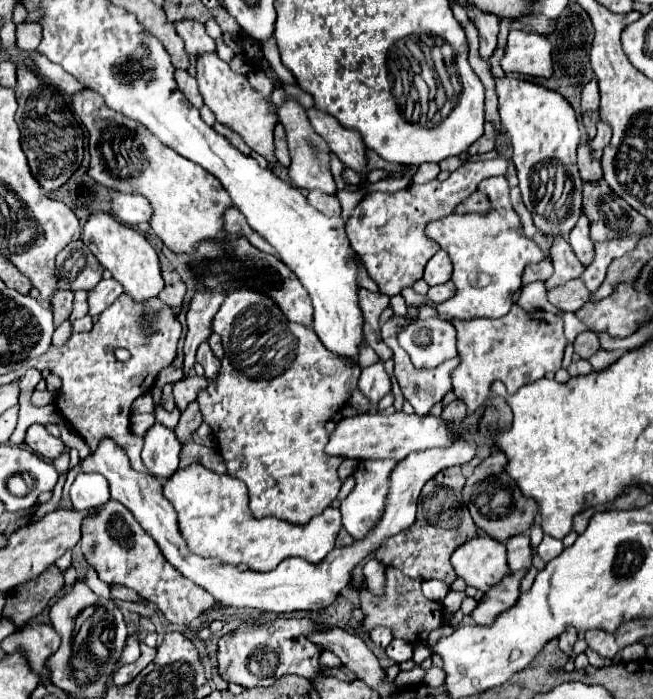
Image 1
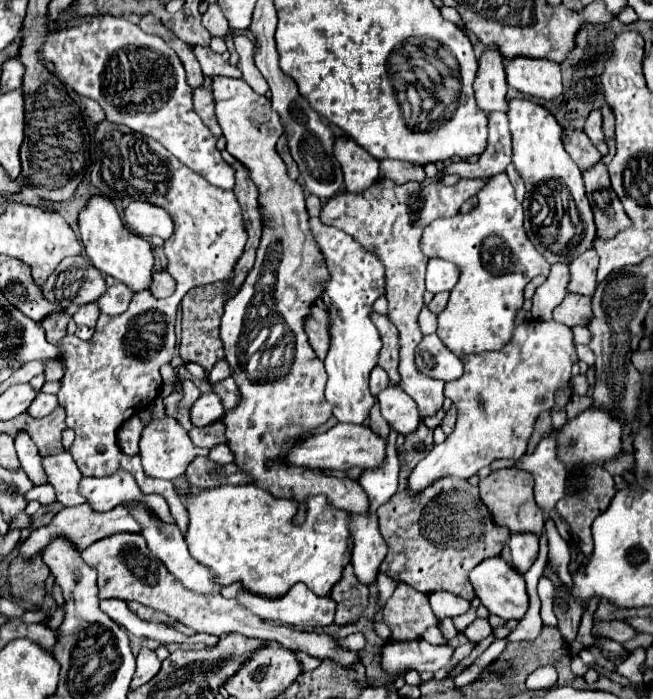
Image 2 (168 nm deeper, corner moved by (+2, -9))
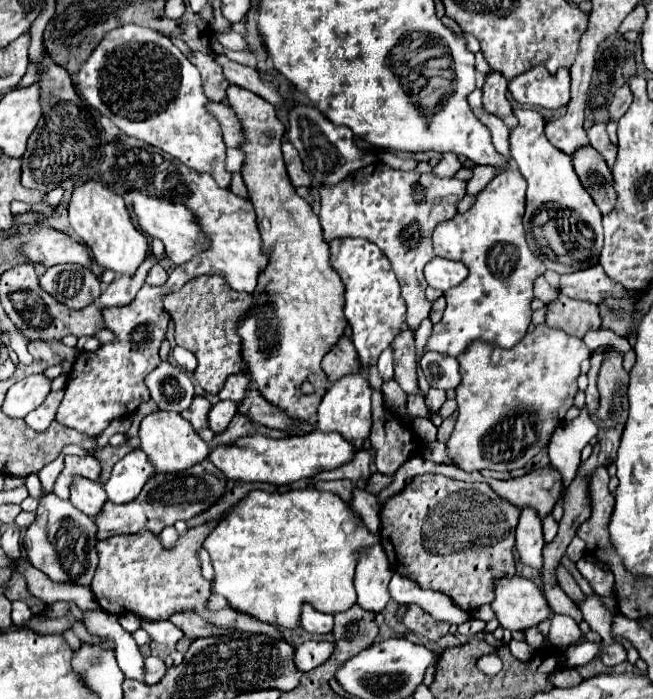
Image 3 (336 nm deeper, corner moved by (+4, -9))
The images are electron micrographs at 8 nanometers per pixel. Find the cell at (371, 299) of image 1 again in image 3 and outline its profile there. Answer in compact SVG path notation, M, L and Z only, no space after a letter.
M401 331L391 343L395 357L395 381L401 385L405 393L419 393L417 383L417 353L415 353L415 337L413 331Z

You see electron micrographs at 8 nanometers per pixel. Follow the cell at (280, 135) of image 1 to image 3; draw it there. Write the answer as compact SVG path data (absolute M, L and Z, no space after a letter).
M285 141L283 143L283 155L285 155L285 165L287 165L287 173L289 173L289 179L295 187L303 185L303 187L311 187L311 177L303 171L303 163L299 159L299 153L295 151L295 147Z

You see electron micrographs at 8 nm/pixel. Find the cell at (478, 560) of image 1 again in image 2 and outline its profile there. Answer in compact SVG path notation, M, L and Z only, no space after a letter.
M501 555L483 559L473 571L469 573L469 581L475 589L475 595L481 599L481 603L489 609L489 613L499 615L503 621L509 619L521 619L529 607L527 591L525 591L525 579L509 565L503 561Z

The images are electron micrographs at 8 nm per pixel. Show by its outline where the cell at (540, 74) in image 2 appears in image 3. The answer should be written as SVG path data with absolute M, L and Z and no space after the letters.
M533 67L531 71L513 79L509 83L509 91L521 105L559 109L565 107L571 99L569 81L569 69L559 69L553 77L547 75L543 67Z

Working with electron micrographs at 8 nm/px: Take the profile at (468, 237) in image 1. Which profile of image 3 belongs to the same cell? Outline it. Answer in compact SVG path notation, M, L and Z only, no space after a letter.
M511 163L511 169L489 181L467 213L457 213L451 221L435 227L435 255L465 263L469 277L459 287L443 293L447 309L443 319L433 325L425 351L457 357L477 339L497 341L499 347L511 349L527 333L533 313L533 281L545 273L545 265L533 255L525 239L525 189L523 175Z

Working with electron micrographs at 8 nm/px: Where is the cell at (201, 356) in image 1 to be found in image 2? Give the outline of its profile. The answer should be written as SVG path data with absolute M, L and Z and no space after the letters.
M231 377L229 379L221 379L221 381L213 383L211 387L213 387L213 393L217 393L221 397L225 409L231 409L231 407L237 405L239 391L237 391L237 385L235 385L235 381Z

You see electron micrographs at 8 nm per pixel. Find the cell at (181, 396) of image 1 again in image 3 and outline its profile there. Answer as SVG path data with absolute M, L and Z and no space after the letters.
M219 401L217 405L213 405L213 409L209 411L209 427L215 431L215 433L221 433L229 427L231 419L235 417L237 413L237 403L231 403L231 401Z

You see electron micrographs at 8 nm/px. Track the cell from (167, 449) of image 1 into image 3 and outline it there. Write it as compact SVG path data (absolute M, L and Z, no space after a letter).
M157 411L157 413L147 415L141 421L139 437L141 437L141 449L149 455L151 463L157 469L157 473L185 471L187 467L193 467L193 465L205 461L207 455L209 455L209 445L193 431L191 423L185 421L179 413Z

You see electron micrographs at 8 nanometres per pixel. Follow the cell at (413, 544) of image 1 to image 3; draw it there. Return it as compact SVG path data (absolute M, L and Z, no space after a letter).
M419 475L405 489L391 497L381 509L381 545L391 567L417 581L423 589L445 593L463 611L475 611L495 599L495 581L515 575L515 527L521 509L497 497L487 483L465 483L445 475Z

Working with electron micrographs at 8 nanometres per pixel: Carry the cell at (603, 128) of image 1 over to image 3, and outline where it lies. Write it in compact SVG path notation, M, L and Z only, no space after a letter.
M625 83L621 89L617 89L617 93L615 93L615 97L613 97L611 105L609 105L611 121L619 121L623 117L623 113L629 109L631 101L633 101L633 93L631 93L631 89Z

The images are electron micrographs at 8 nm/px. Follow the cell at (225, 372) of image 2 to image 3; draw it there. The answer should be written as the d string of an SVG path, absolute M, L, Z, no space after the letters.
M243 373L231 375L225 387L219 391L219 399L229 399L229 401L239 403L239 399L247 395L247 387L249 387L249 375L243 375Z

